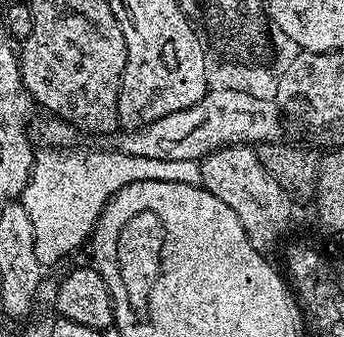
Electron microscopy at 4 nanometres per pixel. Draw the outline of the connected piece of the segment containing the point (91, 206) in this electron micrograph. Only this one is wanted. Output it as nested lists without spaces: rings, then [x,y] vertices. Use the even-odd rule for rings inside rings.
[[[42,147],[36,153],[33,169],[23,193],[23,203],[27,210],[27,218],[31,218],[31,234],[35,234],[35,258],[43,266],[57,264],[64,256],[69,256],[81,243],[88,241],[93,235],[105,203],[123,186],[131,186],[133,182],[187,182],[201,183],[201,165],[196,160],[183,162],[167,162],[163,158],[139,158],[128,156],[116,150],[110,152],[77,152],[62,151],[60,147]]]

